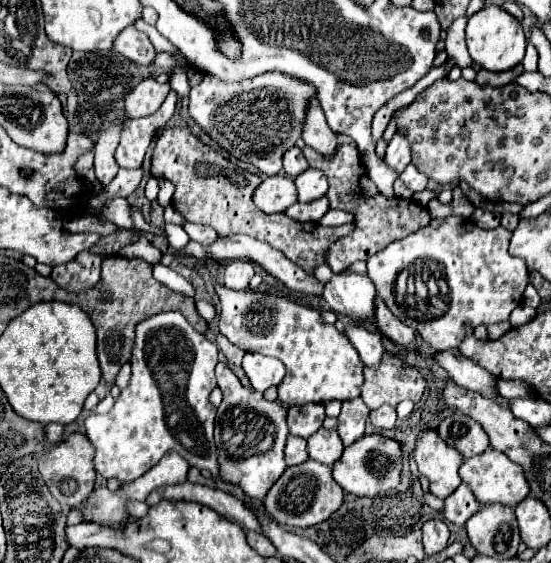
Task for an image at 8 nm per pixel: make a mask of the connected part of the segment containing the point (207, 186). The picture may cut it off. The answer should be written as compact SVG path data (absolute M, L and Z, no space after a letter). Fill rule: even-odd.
M166 127L156 141L152 155L152 173L174 183L174 209L192 223L210 225L216 229L218 237L228 237L232 233L244 233L258 241L266 241L274 249L282 251L290 261L300 265L306 273L312 273L316 265L324 263L324 253L342 235L348 235L354 227L324 227L320 223L298 223L286 213L266 215L252 203L252 193L262 183L262 177L236 167L224 159L216 149L204 145L190 127Z

